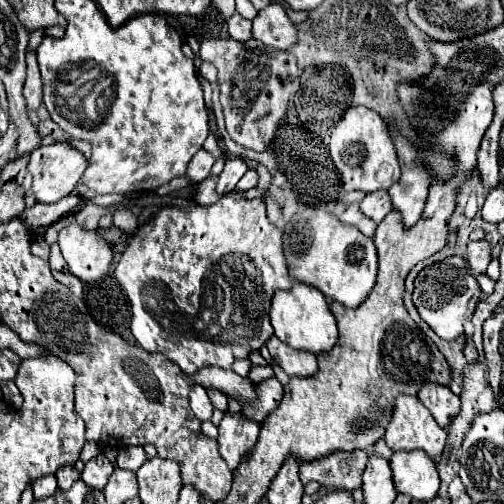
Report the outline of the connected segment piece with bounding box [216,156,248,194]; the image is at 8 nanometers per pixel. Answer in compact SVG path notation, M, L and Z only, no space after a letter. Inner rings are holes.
M234 156L234 158L226 160L224 170L220 174L220 180L218 180L218 186L216 186L218 194L228 194L238 184L238 180L244 176L246 170L248 170L248 166L246 166L246 162L242 158Z

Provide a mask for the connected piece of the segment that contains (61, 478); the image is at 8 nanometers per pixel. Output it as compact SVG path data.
M66 464L66 466L62 466L62 468L56 472L56 478L58 478L58 488L60 488L60 490L68 490L68 488L74 484L74 480L80 478L80 472L78 472L74 466Z

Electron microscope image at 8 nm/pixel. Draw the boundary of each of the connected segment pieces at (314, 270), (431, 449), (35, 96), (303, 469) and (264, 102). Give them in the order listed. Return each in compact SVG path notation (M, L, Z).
M306 208L290 218L284 228L284 256L294 280L318 288L328 300L342 302L348 308L362 304L376 284L378 254L372 238L342 224L324 208Z
M398 396L384 440L394 452L420 448L432 460L438 460L446 444L446 430L436 424L416 396Z
M34 52L26 54L26 62L28 62L28 76L24 84L24 100L28 104L28 110L38 110L42 106L42 80L36 54Z
M338 450L322 456L322 460L300 462L300 480L302 484L316 480L320 484L354 490L362 486L362 474L366 470L366 464L368 454L364 450Z
M208 38L200 44L200 58L214 62L218 68L218 80L220 80L220 104L224 108L226 118L226 130L232 136L234 142L262 152L270 140L274 138L274 130L280 122L280 118L288 110L290 96L300 88L300 68L290 52L270 48L262 44L260 40L246 40L238 42L234 38Z

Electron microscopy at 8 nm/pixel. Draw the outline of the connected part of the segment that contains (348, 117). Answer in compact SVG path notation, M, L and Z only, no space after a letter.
M352 106L344 112L330 134L330 156L342 174L344 190L388 190L400 178L400 160L394 148L394 136L386 128L386 122L378 112L366 106Z

